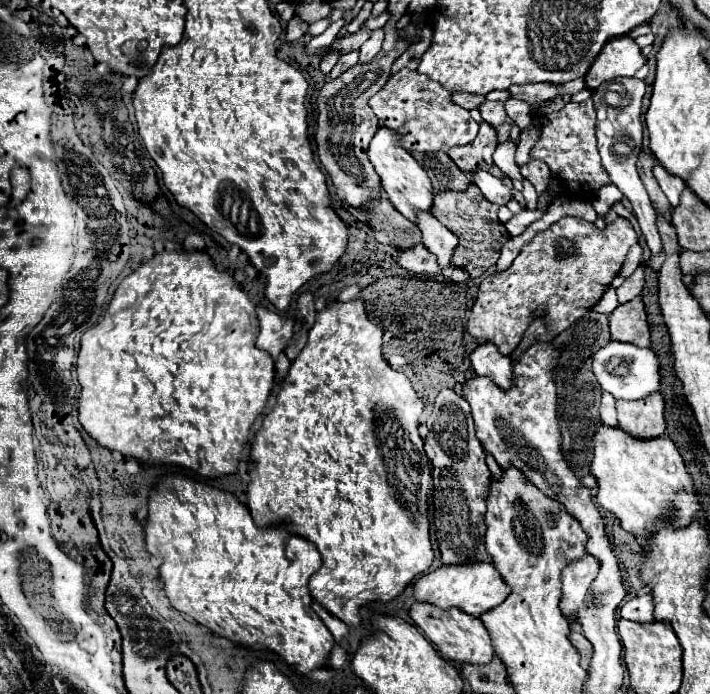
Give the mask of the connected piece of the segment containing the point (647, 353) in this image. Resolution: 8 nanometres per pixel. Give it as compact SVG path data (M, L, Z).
M610 340L604 348L594 354L592 372L602 386L602 390L610 392L614 398L622 400L640 400L660 388L660 372L658 372L658 358L652 348L638 348L628 342L614 342Z

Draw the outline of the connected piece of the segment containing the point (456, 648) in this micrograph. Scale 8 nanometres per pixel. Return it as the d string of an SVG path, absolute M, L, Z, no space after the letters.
M422 602L412 604L410 616L414 624L424 632L424 636L438 646L442 658L450 662L462 662L462 664L490 664L492 662L494 652L490 644L490 634L480 618L466 614L464 610L458 610L458 608L440 610L438 606L422 604Z

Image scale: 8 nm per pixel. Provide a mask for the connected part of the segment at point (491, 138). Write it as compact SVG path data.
M482 122L480 132L474 138L474 142L462 146L462 148L450 148L448 156L458 164L464 172L476 172L476 170L488 170L494 176L502 176L500 168L492 162L492 152L498 146L498 134L490 124Z

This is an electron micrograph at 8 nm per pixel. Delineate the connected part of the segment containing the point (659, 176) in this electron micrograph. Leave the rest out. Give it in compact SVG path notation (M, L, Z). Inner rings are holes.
M656 162L656 166L654 166L654 178L658 180L658 184L660 184L662 192L666 194L666 198L670 200L672 208L676 208L678 202L680 202L680 196L682 196L684 188L686 188L684 180L680 176L670 174L666 168L662 168L660 162Z

